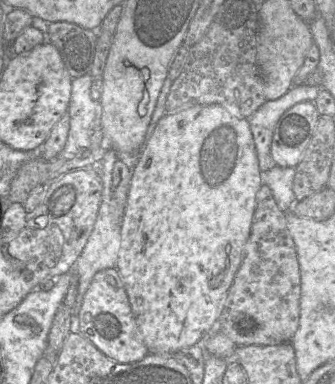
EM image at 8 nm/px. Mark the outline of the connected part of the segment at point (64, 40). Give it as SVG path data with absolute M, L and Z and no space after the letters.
M59 21L49 24L48 38L59 51L71 78L89 74L95 55L97 30Z

